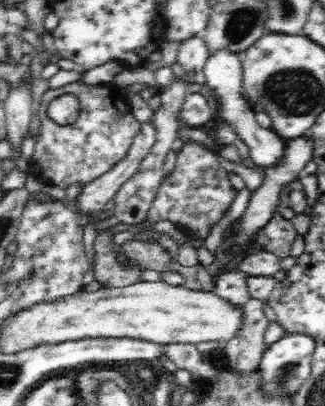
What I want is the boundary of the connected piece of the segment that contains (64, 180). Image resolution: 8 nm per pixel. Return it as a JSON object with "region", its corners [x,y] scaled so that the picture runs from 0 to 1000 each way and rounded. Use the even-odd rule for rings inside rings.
{"region":[[[212,204],[178,219],[148,219],[126,236],[117,266],[120,335],[86,419],[129,446],[203,466],[228,451],[265,456],[342,419],[391,384],[409,340],[431,323],[431,300],[388,256],[388,239],[345,209],[268,212]],[[225,234],[243,249],[243,286],[218,305],[175,305],[148,278],[160,246]]]}

